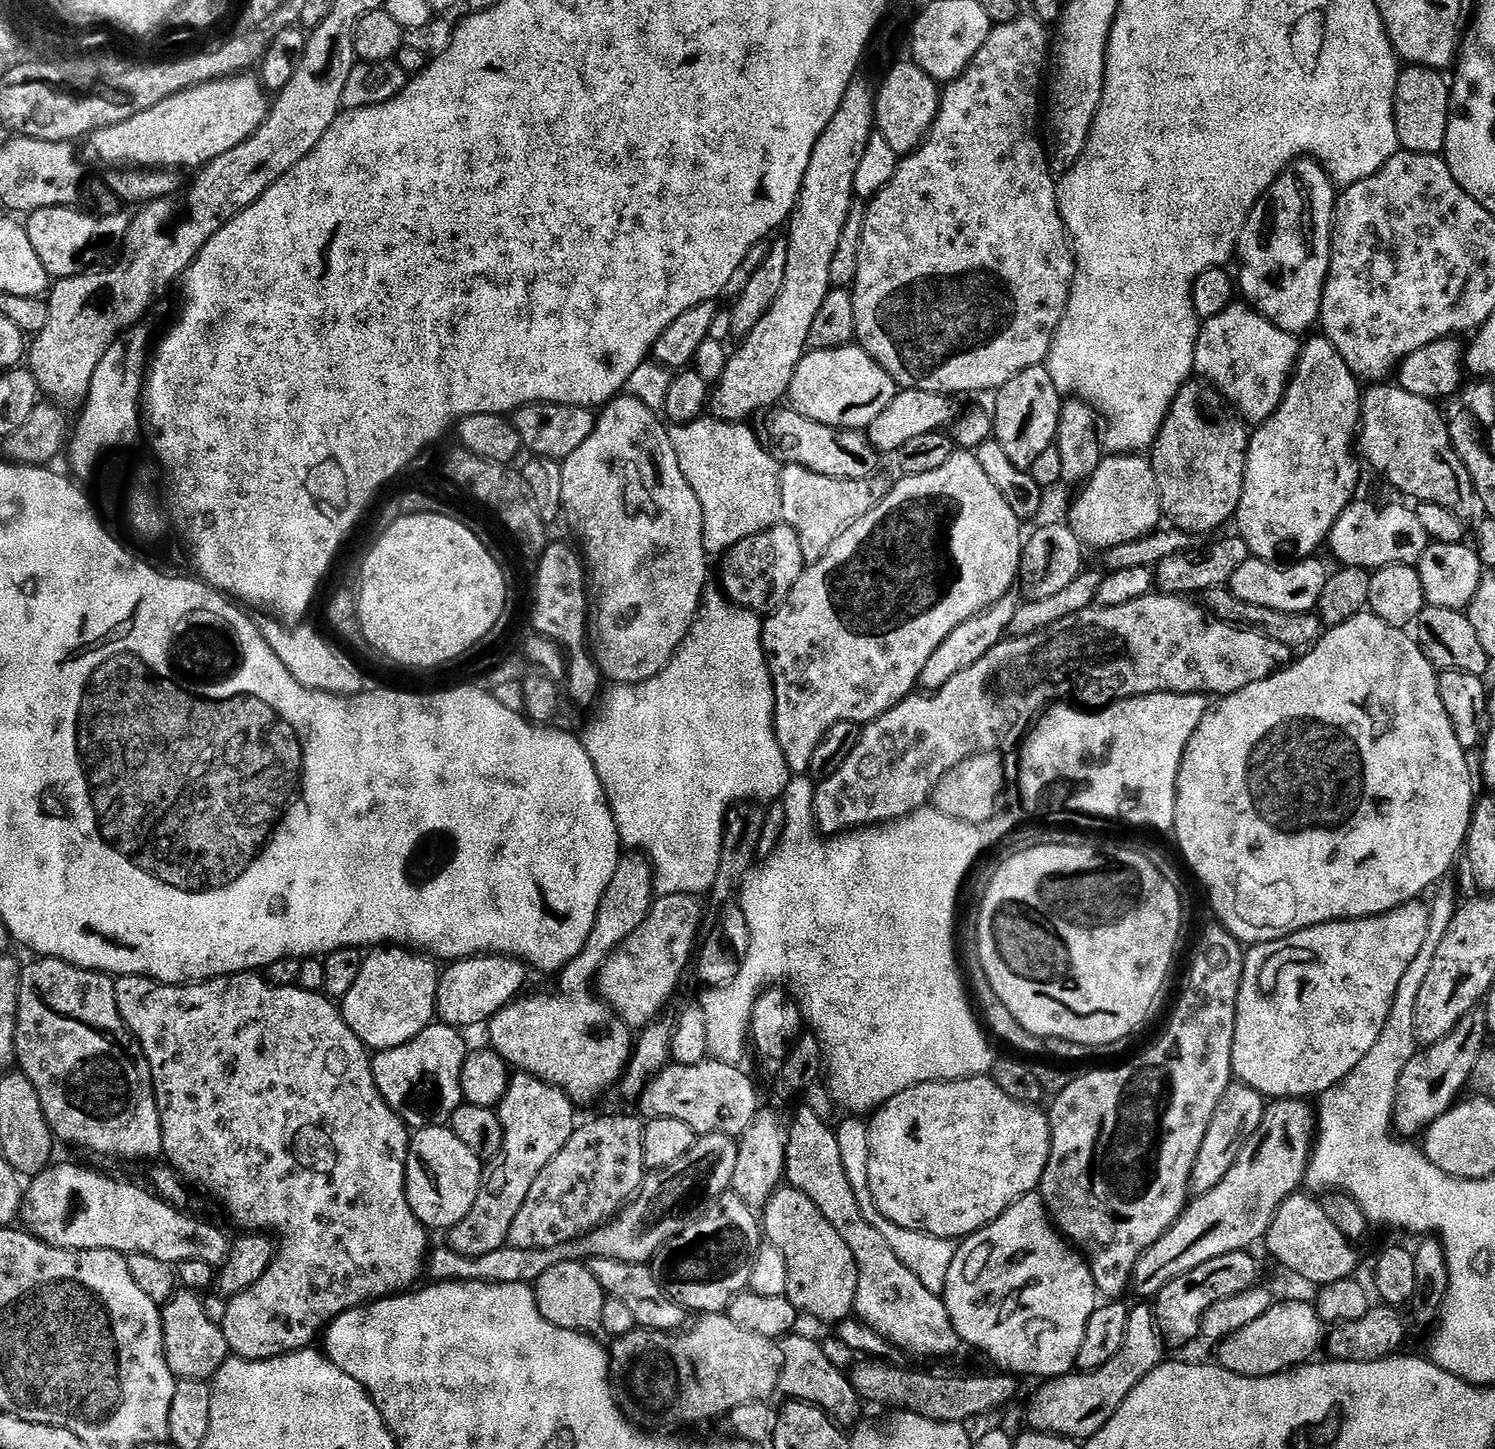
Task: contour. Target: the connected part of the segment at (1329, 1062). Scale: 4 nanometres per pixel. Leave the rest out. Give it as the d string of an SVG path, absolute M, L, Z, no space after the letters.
M1420 902L1404 904L1400 908L1390 910L1381 916L1368 916L1365 920L1335 920L1329 924L1319 924L1293 936L1275 940L1269 944L1257 944L1247 949L1244 957L1244 973L1238 994L1236 1007L1236 1025L1234 1026L1234 1046L1232 1047L1232 1075L1237 1081L1250 1086L1265 1098L1272 1100L1300 1100L1304 1096L1319 1098L1329 1092L1335 1084L1340 1084L1370 1054L1370 1046L1378 1042L1378 1034L1382 1034L1382 1026L1386 1026L1386 1018L1390 1014L1390 1006L1394 1002L1394 994L1398 990L1398 982L1402 982L1402 974L1406 974L1406 966L1414 962L1422 942L1426 942L1429 909Z

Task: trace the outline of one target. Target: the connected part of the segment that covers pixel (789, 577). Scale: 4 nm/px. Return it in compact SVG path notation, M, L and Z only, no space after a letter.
M783 522L738 542L723 553L721 560L724 561L720 564L719 587L724 595L738 607L757 614L768 614L779 608L806 567L798 536Z

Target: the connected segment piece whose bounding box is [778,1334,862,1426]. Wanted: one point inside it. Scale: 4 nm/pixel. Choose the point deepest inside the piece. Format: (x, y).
(805, 1373)

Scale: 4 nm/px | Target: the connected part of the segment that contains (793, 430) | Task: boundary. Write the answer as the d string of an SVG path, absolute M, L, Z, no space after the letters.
M790 406L781 407L769 416L772 417L768 420L767 439L770 444L772 439L771 447L775 449L778 456L780 451L781 461L801 464L814 470L814 474L839 480L867 480L877 475L876 467L879 466L882 456L863 431L831 428L822 422L814 422L814 418L806 418L798 414Z

